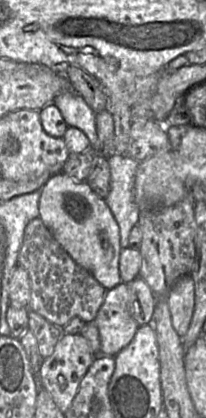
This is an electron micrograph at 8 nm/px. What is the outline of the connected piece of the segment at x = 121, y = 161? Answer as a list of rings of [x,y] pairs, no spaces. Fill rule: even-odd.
[[[111,155],[108,158],[110,167],[110,191],[104,199],[115,218],[120,234],[121,248],[128,247],[131,229],[137,225],[139,211],[135,203],[134,183],[139,162],[127,155]]]

